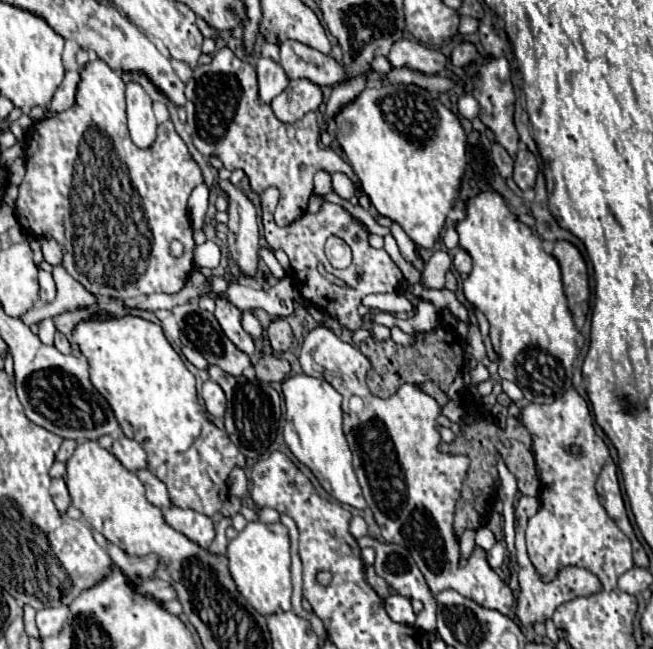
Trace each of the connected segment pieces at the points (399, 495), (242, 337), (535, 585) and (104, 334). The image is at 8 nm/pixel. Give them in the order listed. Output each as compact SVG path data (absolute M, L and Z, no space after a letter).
M324 325L312 329L304 339L300 365L306 375L322 377L344 397L344 433L354 455L354 469L364 499L374 513L382 537L388 543L404 545L412 553L434 595L450 587L478 605L506 615L512 609L514 595L486 563L486 553L476 547L468 565L464 569L458 567L458 539L452 533L452 521L468 457L438 451L440 433L436 425L450 425L440 415L438 403L416 389L416 385L402 385L388 399L372 395L366 385L370 361L358 347L338 339Z
M212 277L212 289L216 293L216 319L226 333L226 337L246 355L254 355L254 339L242 327L242 311L226 299L228 281L224 277Z
M520 497L518 505L516 505L516 555L518 555L518 581L520 581L520 595L516 601L516 617L520 619L520 623L524 627L534 627L536 623L546 623L554 609L562 603L568 603L576 597L588 597L594 595L596 591L600 591L600 579L596 579L596 575L592 575L588 569L580 569L580 567L566 567L560 571L558 579L544 583L540 581L540 577L534 571L534 565L530 563L528 555L526 555L526 541L524 541L524 529L528 523L528 517L532 517L538 509L538 499L536 497Z
M126 315L122 319L80 323L76 325L72 337L90 363L92 385L110 403L124 435L142 445L148 455L148 469L168 487L172 505L188 507L208 517L220 511L224 501L228 499L226 479L234 467L246 465L246 459L228 439L226 431L218 429L204 417L196 395L194 375L186 369L180 355L170 347L162 333L162 327L140 317Z

